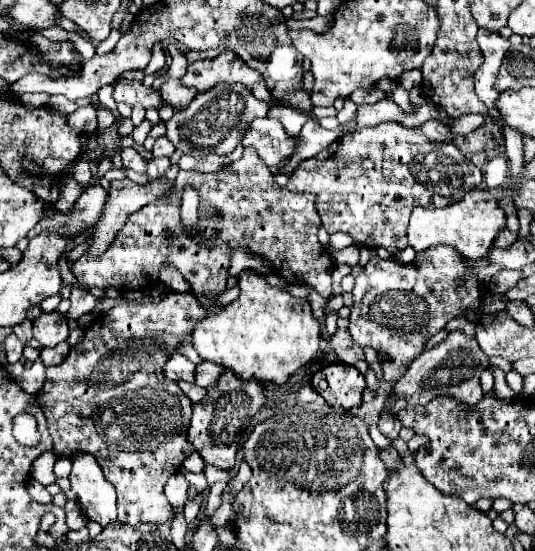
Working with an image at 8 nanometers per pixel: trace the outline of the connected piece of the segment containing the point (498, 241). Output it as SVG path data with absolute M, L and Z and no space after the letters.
M505 226L505 228L499 230L499 234L497 234L497 238L495 238L495 246L497 246L497 248L505 248L505 246L513 244L515 238L517 238L517 234L511 232L511 230Z

